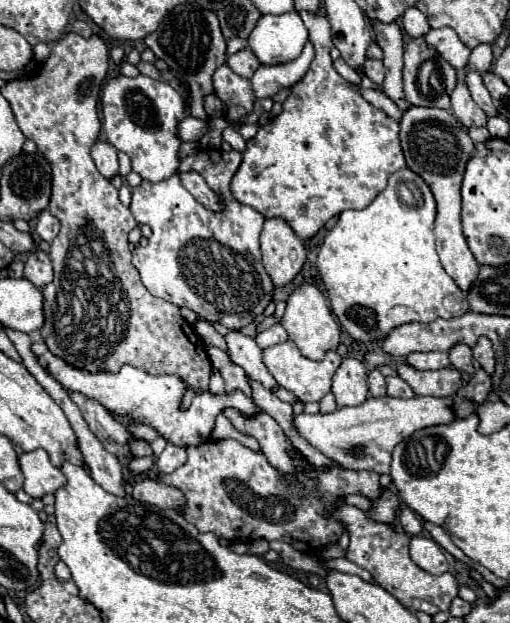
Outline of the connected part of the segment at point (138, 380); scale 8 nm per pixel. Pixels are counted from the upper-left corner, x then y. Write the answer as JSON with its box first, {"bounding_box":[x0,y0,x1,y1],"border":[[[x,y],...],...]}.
{"bounding_box":[32,340,260,446],"border":[[[42,340],[32,342],[32,352],[38,360],[38,364],[66,390],[66,392],[82,392],[84,396],[90,396],[90,400],[98,400],[108,412],[116,414],[116,416],[126,416],[130,418],[134,424],[146,424],[154,430],[158,430],[158,434],[174,446],[198,446],[204,444],[206,440],[210,440],[212,430],[214,430],[214,422],[216,416],[226,410],[226,408],[234,408],[238,412],[242,412],[242,416],[256,416],[260,410],[254,404],[254,400],[250,396],[246,396],[244,392],[224,392],[224,394],[212,394],[212,392],[196,392],[196,396],[192,398],[190,408],[182,408],[182,398],[184,392],[188,390],[188,386],[184,384],[182,378],[174,376],[174,374],[162,374],[162,376],[154,376],[148,374],[142,368],[124,364],[120,368],[120,372],[86,372],[80,368],[74,368],[70,364],[66,364],[62,358],[54,356],[50,352],[50,348],[46,348],[46,344],[42,344]]]}

